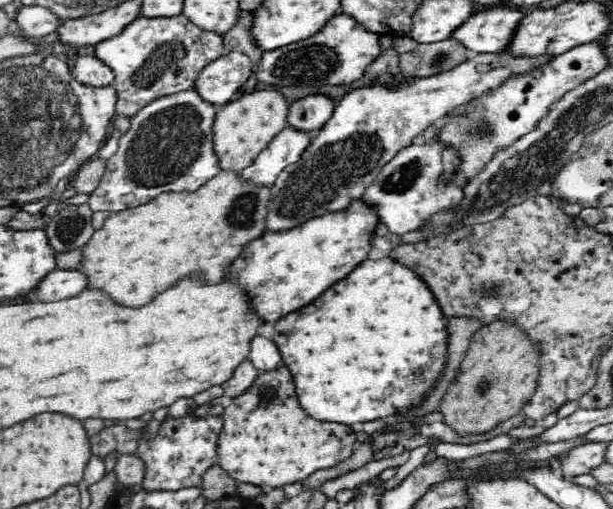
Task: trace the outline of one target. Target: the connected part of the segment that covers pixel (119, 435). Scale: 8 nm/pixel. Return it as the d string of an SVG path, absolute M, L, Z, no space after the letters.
M222 413L219 415L206 414L202 417L198 416L198 418L195 418L192 414L186 414L182 417L166 416L160 423L160 429L154 433L154 437L148 437L148 430L146 429L134 431L126 425L115 424L91 435L90 445L93 455L104 463L110 461L110 455L114 455L114 457L135 455L136 458L140 459L144 464L144 477L141 481L144 491L178 491L188 487L202 489L205 471L219 463L219 437L223 425L224 416Z

